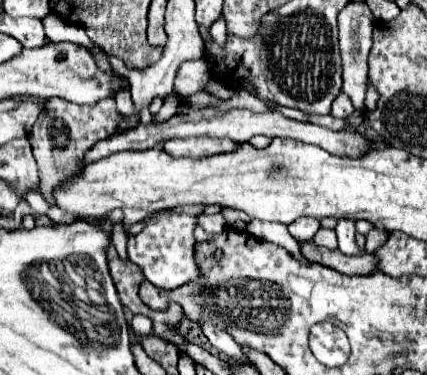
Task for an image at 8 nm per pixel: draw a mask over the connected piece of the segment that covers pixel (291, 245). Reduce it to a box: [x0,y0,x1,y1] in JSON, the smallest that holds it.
[247,219,311,263]

